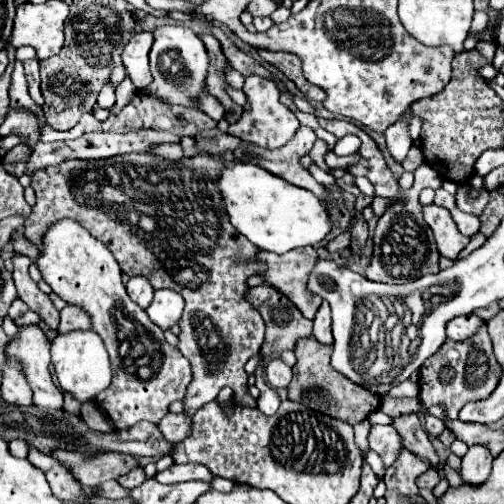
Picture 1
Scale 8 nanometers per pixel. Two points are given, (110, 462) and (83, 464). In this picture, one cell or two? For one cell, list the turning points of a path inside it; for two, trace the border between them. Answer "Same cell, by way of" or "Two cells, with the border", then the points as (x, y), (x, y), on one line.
Same cell, by way of (96, 462)

